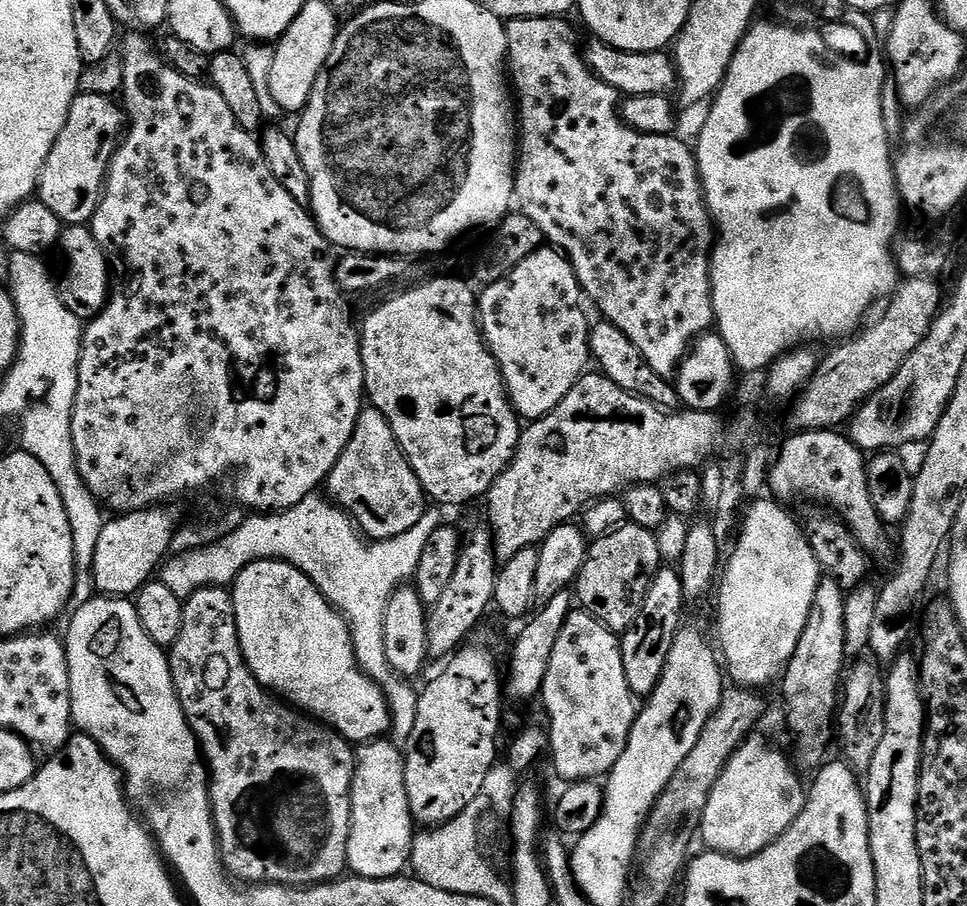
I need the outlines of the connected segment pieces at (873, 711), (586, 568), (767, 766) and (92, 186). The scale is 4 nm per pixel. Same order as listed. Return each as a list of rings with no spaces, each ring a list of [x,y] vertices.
[[[860,658],[847,669],[842,680],[842,699],[838,705],[838,744],[844,763],[852,767],[857,774],[866,774],[870,762],[874,762],[874,753],[882,743],[884,733],[884,711],[886,694],[884,693],[885,673],[881,665],[872,658]]]
[[[634,523],[623,524],[605,536],[595,537],[589,543],[588,557],[582,566],[580,576],[574,585],[574,596],[579,607],[594,618],[598,618],[611,632],[623,634],[631,628],[642,610],[642,602],[646,602],[646,590],[650,590],[650,582],[655,578],[656,571],[662,566],[656,532],[651,528],[643,528]]]
[[[753,734],[740,744],[730,757],[722,774],[715,783],[714,790],[707,798],[703,811],[700,838],[709,851],[726,853],[740,859],[760,853],[766,846],[774,843],[794,822],[804,808],[807,791],[797,774],[792,770],[791,761],[778,750],[772,748],[760,734]]]
[[[89,92],[77,95],[70,106],[66,126],[62,126],[62,134],[58,134],[58,142],[54,142],[38,181],[39,200],[49,210],[54,210],[65,225],[87,225],[91,221],[104,193],[112,155],[120,147],[125,132],[126,113],[115,99]]]

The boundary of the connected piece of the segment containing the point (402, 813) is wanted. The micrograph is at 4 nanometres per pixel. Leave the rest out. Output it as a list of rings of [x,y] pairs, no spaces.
[[[391,739],[369,740],[355,749],[356,769],[350,790],[350,838],[346,842],[347,871],[367,880],[385,880],[409,867],[414,821],[406,798],[404,754]]]

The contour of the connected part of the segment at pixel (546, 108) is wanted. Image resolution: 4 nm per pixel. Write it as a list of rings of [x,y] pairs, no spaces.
[[[527,16],[507,21],[506,24],[506,72],[518,101],[518,159],[514,204],[519,215],[530,218],[530,222],[538,226],[549,245],[555,246],[568,257],[580,283],[581,293],[596,303],[597,310],[604,315],[601,317],[607,323],[618,326],[618,330],[622,330],[622,334],[626,334],[626,338],[630,338],[630,342],[638,346],[642,358],[650,362],[656,373],[672,378],[687,356],[688,349],[716,323],[712,301],[712,249],[717,233],[714,231],[712,215],[708,212],[708,204],[704,201],[704,187],[696,165],[696,154],[689,145],[687,148],[679,140],[679,135],[642,134],[625,124],[620,117],[620,93],[614,90],[614,86],[606,86],[606,82],[602,82],[602,78],[598,78],[590,70],[590,66],[584,61],[581,45],[576,45],[576,32],[566,21],[567,19],[559,16]]]

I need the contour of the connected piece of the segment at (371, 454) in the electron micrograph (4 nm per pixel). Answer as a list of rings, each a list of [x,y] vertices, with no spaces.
[[[371,406],[365,407],[357,418],[346,450],[334,462],[334,470],[330,470],[327,488],[327,499],[347,512],[352,523],[372,542],[406,534],[426,510],[424,487],[418,482],[418,474],[414,474],[406,454],[398,446],[390,422]]]

